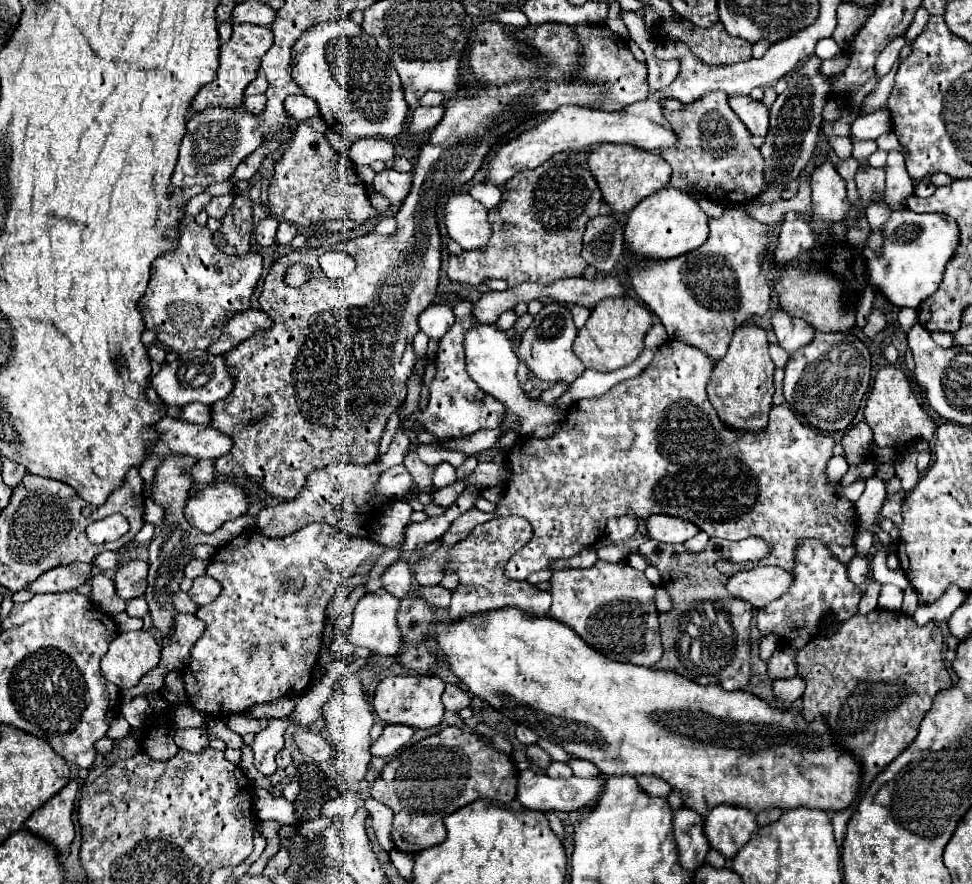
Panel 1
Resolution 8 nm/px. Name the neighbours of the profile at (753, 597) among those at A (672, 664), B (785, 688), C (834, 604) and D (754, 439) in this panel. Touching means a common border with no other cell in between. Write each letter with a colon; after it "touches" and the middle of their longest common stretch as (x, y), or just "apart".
A: touches (737, 597)
B: apart
C: touches (782, 594)
D: touches (761, 565)

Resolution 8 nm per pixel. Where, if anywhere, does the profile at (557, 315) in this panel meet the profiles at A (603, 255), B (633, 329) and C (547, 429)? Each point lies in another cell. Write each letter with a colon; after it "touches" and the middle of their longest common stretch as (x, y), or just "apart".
A: apart
B: touches (574, 352)
C: touches (516, 354)

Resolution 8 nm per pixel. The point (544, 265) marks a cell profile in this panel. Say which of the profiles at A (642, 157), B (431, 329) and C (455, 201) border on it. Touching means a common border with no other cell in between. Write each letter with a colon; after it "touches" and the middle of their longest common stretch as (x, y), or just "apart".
A: touches (596, 183)
B: apart
C: touches (490, 236)

